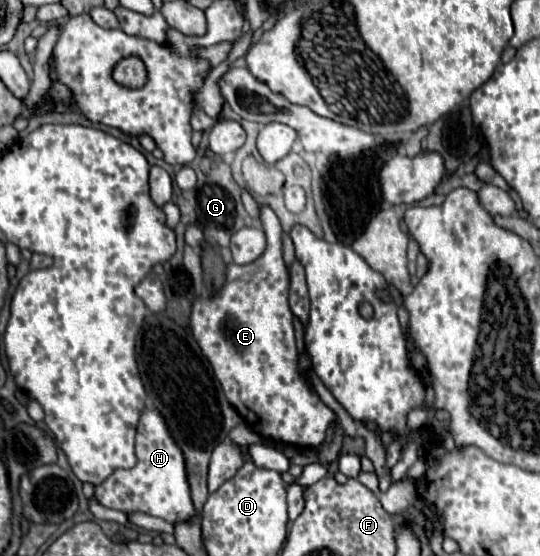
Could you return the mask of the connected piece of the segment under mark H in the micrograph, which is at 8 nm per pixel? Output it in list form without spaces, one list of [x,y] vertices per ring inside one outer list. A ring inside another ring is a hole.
[[[145,408],[145,412],[141,414],[135,438],[135,452],[137,464],[129,470],[115,470],[103,484],[95,486],[95,498],[107,508],[115,508],[125,514],[145,512],[171,524],[195,518],[197,510],[191,500],[185,456],[181,454],[177,442],[173,442],[169,426],[165,418],[161,418],[159,410]]]

